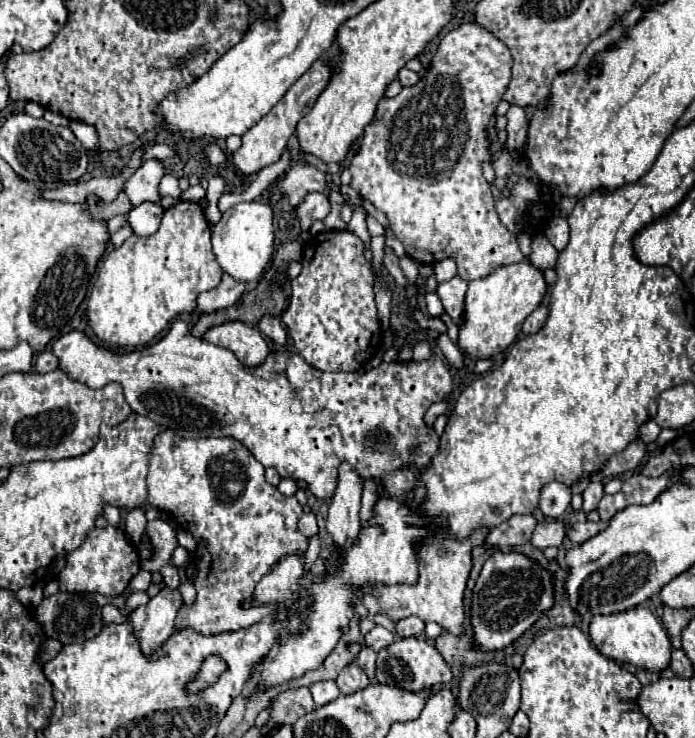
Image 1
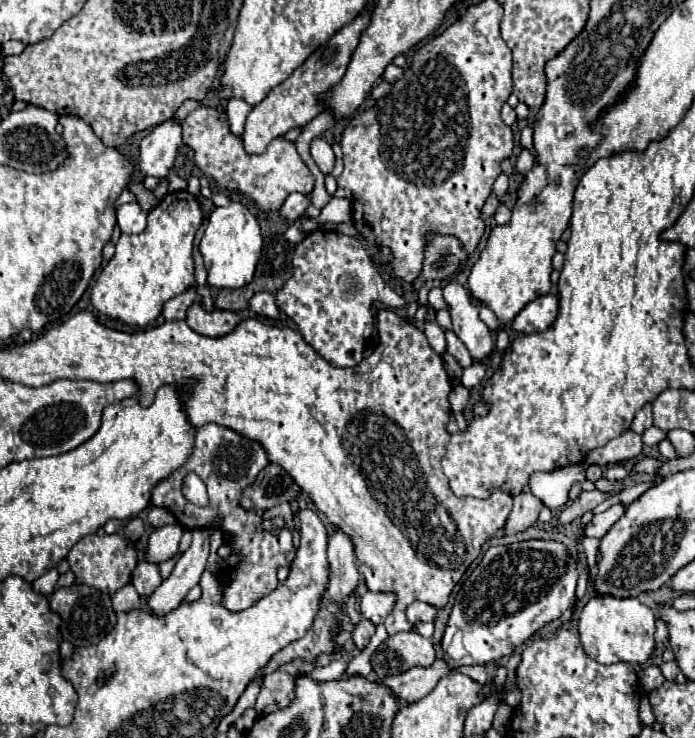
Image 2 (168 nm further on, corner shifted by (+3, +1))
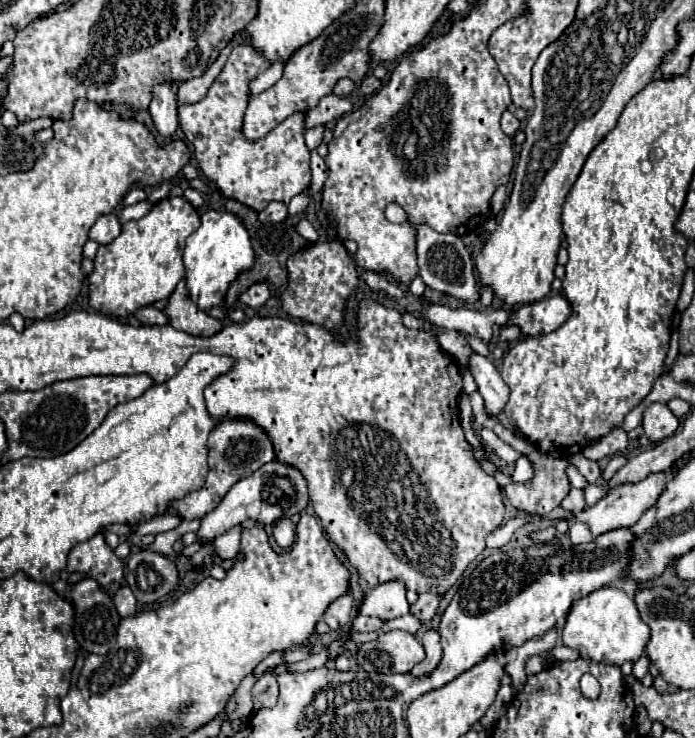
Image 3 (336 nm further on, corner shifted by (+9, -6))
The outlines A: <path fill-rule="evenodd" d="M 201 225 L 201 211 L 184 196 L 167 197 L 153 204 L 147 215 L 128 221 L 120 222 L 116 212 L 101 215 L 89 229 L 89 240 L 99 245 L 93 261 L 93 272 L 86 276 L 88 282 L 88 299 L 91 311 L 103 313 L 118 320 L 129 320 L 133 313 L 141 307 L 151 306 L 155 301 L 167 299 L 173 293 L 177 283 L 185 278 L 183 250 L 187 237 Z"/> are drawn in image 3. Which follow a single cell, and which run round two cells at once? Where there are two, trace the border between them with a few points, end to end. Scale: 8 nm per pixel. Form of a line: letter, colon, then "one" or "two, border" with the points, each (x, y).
A: two, border (122, 223), (119, 234), (108, 242), (99, 245)

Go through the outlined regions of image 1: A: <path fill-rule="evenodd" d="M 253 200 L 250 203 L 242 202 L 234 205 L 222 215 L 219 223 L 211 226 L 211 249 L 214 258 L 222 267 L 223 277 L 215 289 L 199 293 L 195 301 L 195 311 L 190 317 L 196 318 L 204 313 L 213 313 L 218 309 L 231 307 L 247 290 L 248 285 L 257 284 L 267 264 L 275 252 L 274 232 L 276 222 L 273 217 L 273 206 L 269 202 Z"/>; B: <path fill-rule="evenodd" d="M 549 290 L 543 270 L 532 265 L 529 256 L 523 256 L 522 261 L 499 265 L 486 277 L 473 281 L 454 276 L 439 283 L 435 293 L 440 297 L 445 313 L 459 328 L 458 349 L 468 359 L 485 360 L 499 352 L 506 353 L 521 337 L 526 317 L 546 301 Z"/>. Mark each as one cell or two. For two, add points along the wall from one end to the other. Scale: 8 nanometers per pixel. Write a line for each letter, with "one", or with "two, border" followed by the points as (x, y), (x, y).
A: two, border (223, 274), (226, 273), (247, 285)
B: two, border (468, 282), (465, 290), (463, 320), (459, 327)

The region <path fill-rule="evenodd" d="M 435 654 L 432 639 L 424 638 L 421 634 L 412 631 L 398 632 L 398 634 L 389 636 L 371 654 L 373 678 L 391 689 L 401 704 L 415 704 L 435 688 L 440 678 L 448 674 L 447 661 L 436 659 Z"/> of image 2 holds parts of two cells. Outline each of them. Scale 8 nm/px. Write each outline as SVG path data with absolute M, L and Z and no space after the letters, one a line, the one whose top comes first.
M412 631L398 632L389 636L371 654L373 678L380 681L386 676L399 675L416 666L428 668L435 662L435 654L432 639Z
M435 659L428 668L416 666L399 675L386 676L380 682L391 689L401 704L415 704L425 698L435 688L440 678L448 674L448 671L447 661Z

